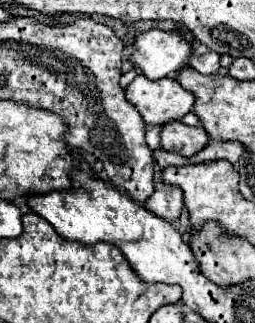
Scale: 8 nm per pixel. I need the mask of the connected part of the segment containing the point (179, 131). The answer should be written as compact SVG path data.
M180 120L160 126L160 148L190 158L208 144L208 134L202 126L186 126Z

